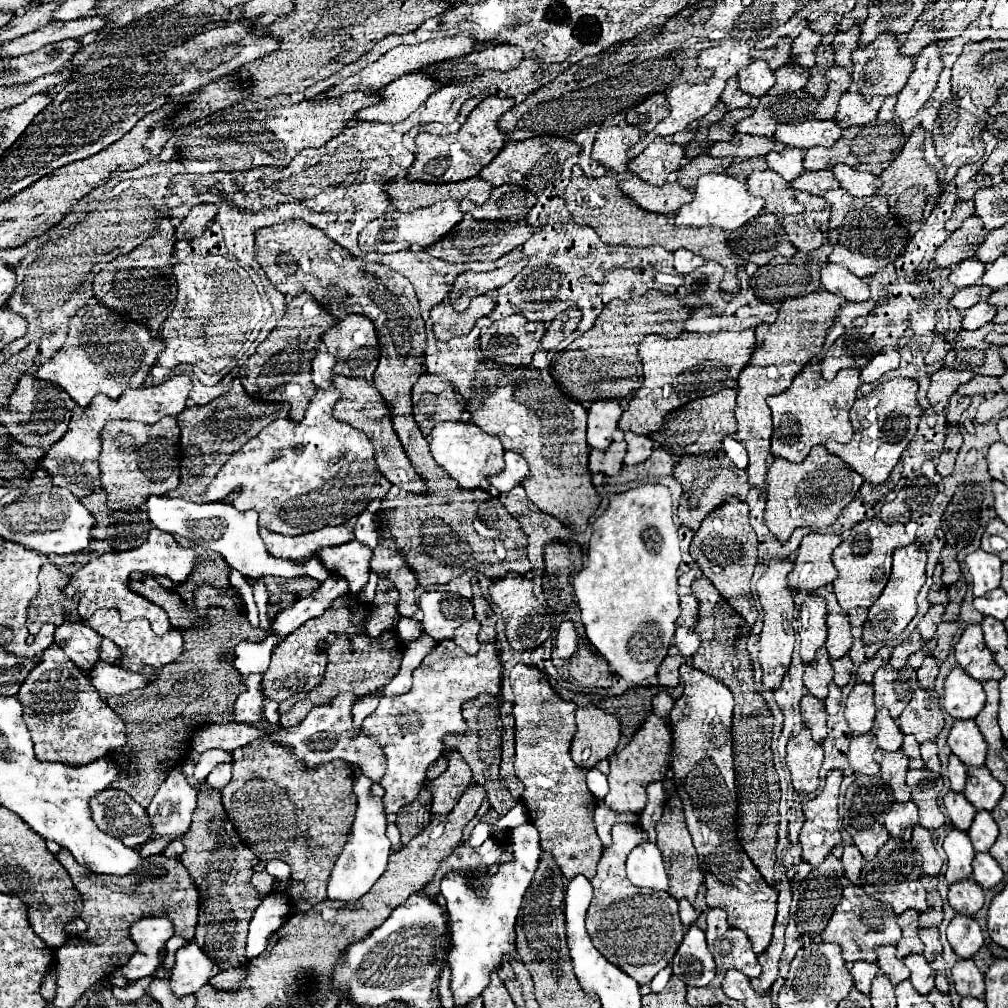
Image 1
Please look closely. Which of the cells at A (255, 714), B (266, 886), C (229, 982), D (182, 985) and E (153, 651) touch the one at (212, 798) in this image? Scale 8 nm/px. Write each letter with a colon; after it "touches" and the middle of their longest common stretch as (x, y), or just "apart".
A: apart
B: touches (254, 888)
C: touches (233, 968)
D: touches (207, 956)
E: apart

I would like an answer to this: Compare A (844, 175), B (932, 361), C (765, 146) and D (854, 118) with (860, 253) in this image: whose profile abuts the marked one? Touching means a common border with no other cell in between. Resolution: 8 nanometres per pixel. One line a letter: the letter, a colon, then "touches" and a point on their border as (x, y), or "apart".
A: touches (856, 196)
B: apart
C: apart
D: apart

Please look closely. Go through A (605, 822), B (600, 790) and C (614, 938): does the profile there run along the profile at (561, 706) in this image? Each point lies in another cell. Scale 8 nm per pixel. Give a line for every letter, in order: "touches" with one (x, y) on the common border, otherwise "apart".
A: touches (595, 827)
B: touches (588, 788)
C: touches (596, 866)

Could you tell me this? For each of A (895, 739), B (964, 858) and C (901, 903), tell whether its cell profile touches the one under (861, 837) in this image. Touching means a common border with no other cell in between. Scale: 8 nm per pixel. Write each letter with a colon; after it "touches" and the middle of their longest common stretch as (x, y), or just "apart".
A: apart
B: apart
C: touches (877, 851)

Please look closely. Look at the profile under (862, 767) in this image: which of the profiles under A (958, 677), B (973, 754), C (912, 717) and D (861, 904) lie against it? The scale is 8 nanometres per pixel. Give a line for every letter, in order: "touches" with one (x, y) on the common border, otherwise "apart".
A: apart
B: apart
C: apart
D: apart

